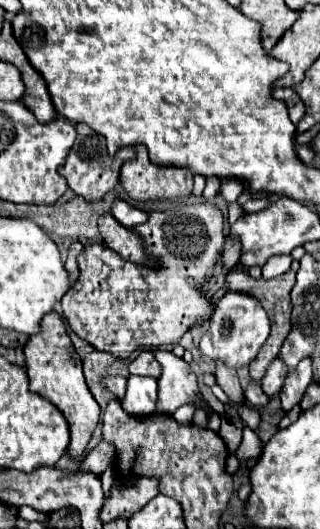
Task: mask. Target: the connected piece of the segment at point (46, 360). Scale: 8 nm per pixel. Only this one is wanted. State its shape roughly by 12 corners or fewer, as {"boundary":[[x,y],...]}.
{"boundary":[[61,316],[25,342],[31,390],[63,412],[79,458],[101,410]]}

